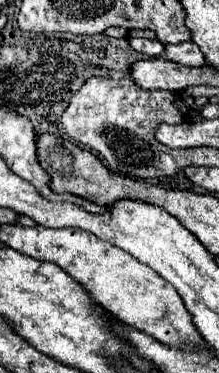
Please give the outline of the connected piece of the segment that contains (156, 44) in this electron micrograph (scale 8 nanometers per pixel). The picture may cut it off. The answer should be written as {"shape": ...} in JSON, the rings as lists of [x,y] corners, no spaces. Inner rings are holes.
{"shape":[[[130,39],[130,45],[148,57],[160,57],[164,53],[164,45],[158,39]]]}

